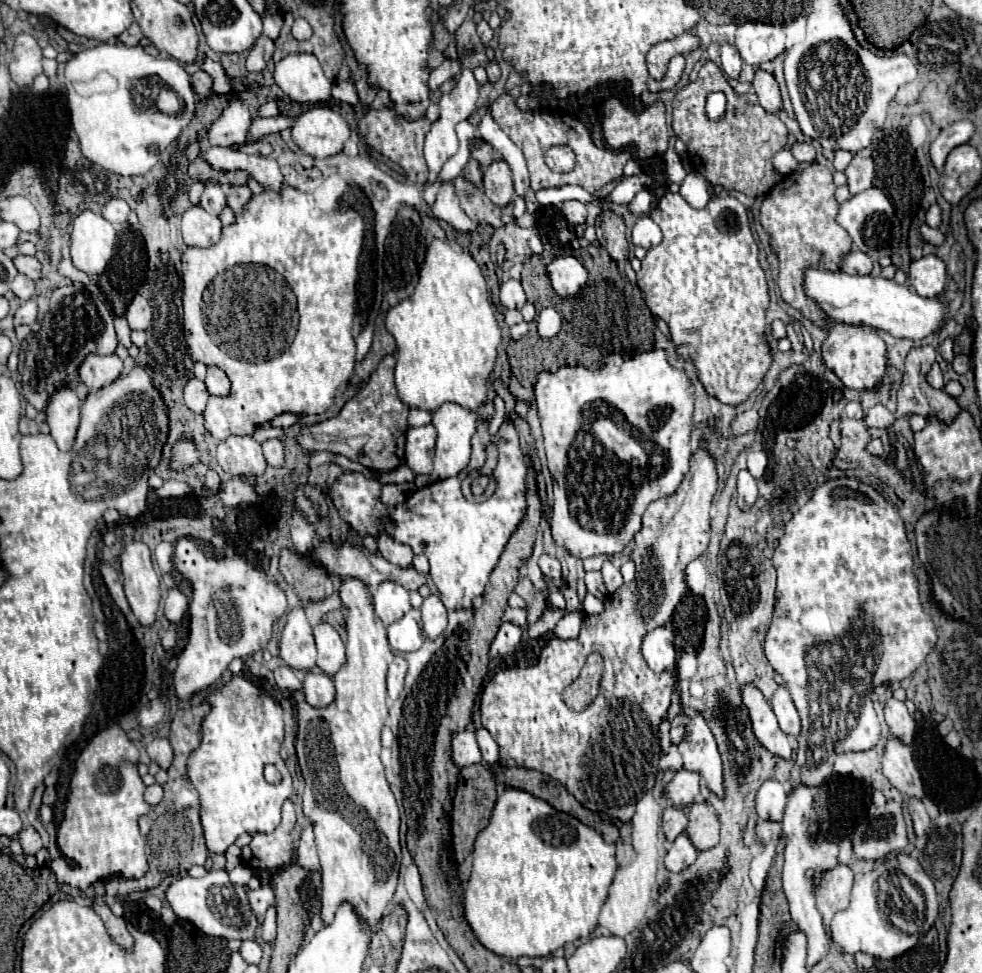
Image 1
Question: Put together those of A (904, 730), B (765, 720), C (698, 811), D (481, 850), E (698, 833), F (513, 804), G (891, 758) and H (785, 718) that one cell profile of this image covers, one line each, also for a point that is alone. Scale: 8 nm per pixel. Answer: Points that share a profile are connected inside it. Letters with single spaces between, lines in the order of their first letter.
A
B
C E
D F
G
H

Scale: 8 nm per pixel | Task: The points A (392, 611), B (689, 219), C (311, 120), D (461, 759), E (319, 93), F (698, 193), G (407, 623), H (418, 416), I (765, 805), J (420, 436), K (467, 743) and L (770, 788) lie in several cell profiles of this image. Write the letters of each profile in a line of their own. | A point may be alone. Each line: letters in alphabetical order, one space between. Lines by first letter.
A
B
C
D K
E
F
G
H
I L
J

